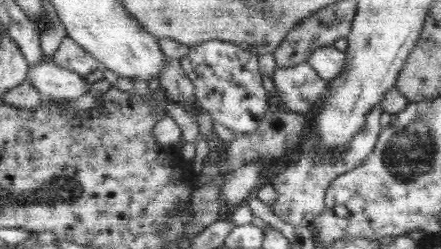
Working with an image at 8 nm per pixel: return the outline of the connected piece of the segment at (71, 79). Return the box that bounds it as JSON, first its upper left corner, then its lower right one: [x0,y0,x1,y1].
[25,59,89,99]

